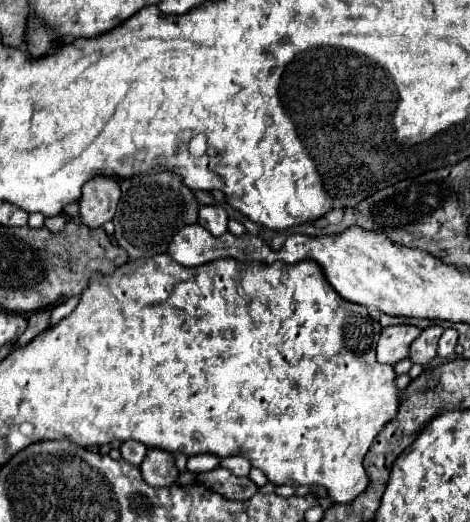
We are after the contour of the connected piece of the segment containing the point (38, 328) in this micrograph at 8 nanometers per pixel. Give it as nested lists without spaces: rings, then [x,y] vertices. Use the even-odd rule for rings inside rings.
[[[51,307],[49,309],[43,309],[43,311],[35,311],[35,313],[31,313],[29,315],[29,327],[27,327],[27,331],[19,337],[19,341],[17,341],[17,347],[19,345],[25,345],[25,343],[29,343],[33,337],[37,337],[41,331],[45,331],[47,327],[49,327],[49,319],[51,319]]]

